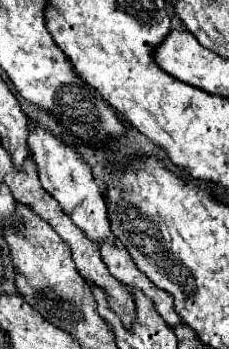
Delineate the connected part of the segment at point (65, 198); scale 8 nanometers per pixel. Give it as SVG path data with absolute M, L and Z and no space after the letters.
M33 124L27 142L31 148L33 160L37 164L39 180L41 180L43 188L61 204L63 212L69 214L69 218L85 232L85 236L93 244L101 246L105 240L115 240L113 232L111 232L111 222L107 216L105 198L91 176L91 168L81 160L77 150L63 146L59 138L55 138L51 132L43 130L39 124Z

